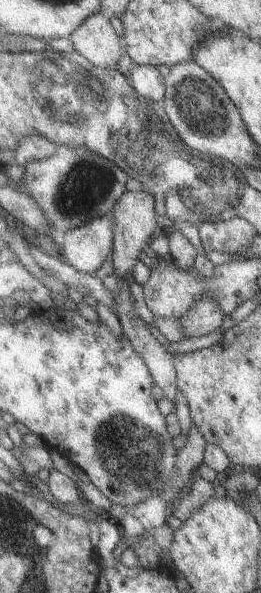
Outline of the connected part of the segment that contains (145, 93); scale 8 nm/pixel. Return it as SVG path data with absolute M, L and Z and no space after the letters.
M152 65L136 66L129 73L132 89L146 100L158 103L164 101L167 93L165 77Z

